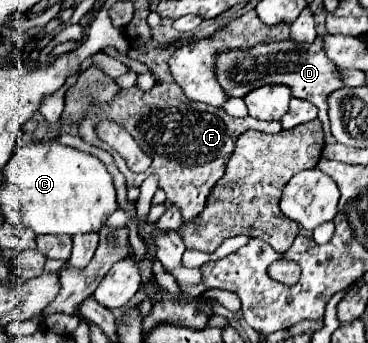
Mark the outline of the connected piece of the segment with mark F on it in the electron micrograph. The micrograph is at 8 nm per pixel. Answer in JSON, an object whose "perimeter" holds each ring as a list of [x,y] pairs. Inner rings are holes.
{"perimeter":[[[168,77],[166,83],[154,85],[154,89],[148,93],[142,93],[138,87],[134,87],[134,91],[122,91],[120,97],[116,97],[116,101],[112,101],[112,105],[104,105],[102,109],[98,109],[96,113],[90,113],[80,123],[80,137],[90,145],[106,149],[114,157],[118,169],[126,177],[126,185],[140,187],[140,183],[148,175],[152,175],[152,173],[158,175],[158,185],[166,191],[168,201],[176,203],[182,211],[184,221],[188,221],[204,209],[204,201],[206,201],[212,185],[224,175],[226,163],[234,149],[234,141],[248,129],[256,129],[256,131],[264,131],[264,133],[278,133],[278,131],[282,131],[282,125],[280,125],[280,121],[260,121],[260,119],[252,119],[252,117],[242,117],[242,119],[230,117],[220,107],[194,103],[184,95],[180,85],[176,85],[172,81],[172,77]],[[104,119],[110,119],[110,121],[118,123],[120,127],[124,127],[136,139],[140,149],[152,157],[152,165],[148,167],[148,171],[132,173],[126,167],[126,161],[118,155],[118,151],[114,151],[108,143],[98,139],[96,125]]]}

